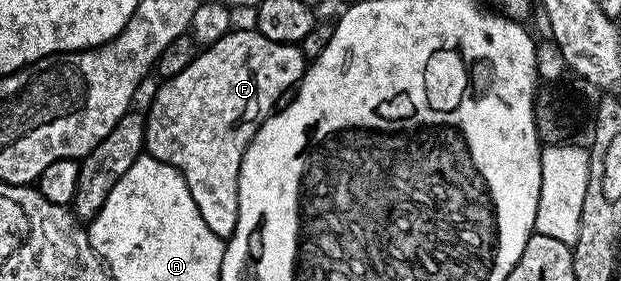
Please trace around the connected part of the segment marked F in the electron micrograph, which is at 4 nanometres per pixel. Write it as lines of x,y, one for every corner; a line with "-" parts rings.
238,28
230,29
229,33
224,34
218,42
204,47
204,49
194,56
191,60
191,64
187,64
187,68
183,68
183,72
164,79
164,81
160,83
161,87
158,88
157,95
153,98
153,103
150,104
149,110
147,109
147,113
145,114
144,153
150,154
155,160
159,160
163,164
167,164
181,173
183,180
187,184
187,188
191,192
191,196
195,200
195,204
199,208
199,212
203,216
203,220
207,220
211,232
215,232
215,236
226,240
235,232
235,224
239,220
239,168
243,164
243,156
247,152
247,148
251,144
251,140
255,136
257,129
265,123
265,119
268,118
270,114
274,113
278,103
300,83
307,69
307,61
304,55
301,54
300,45
292,42
267,40
267,36
263,36
256,28
249,28
249,30
237,29

